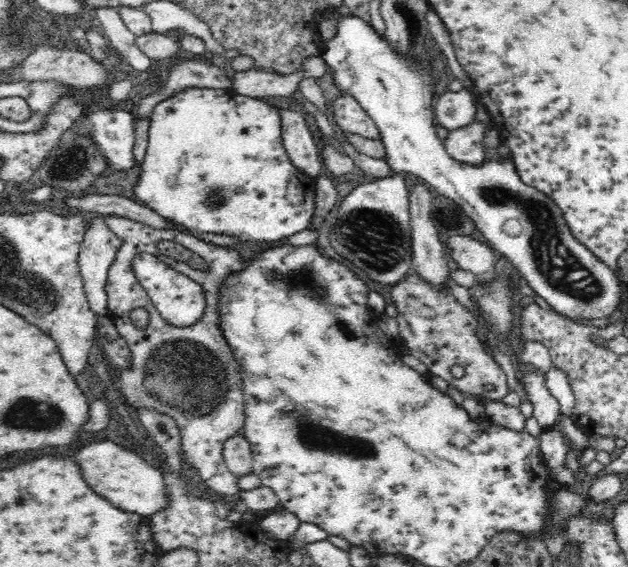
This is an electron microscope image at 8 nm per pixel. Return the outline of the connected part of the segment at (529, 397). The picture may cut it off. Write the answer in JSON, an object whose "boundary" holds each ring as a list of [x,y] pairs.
{"boundary":[[[524,373],[519,382],[524,386],[519,391],[523,391],[525,402],[532,402],[533,416],[542,430],[556,427],[561,410],[560,403],[546,389],[544,373]]]}

